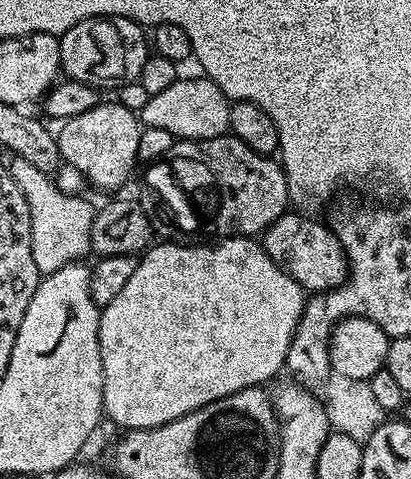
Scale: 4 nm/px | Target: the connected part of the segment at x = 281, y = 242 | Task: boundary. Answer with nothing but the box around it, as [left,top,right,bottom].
[263,211,349,294]

